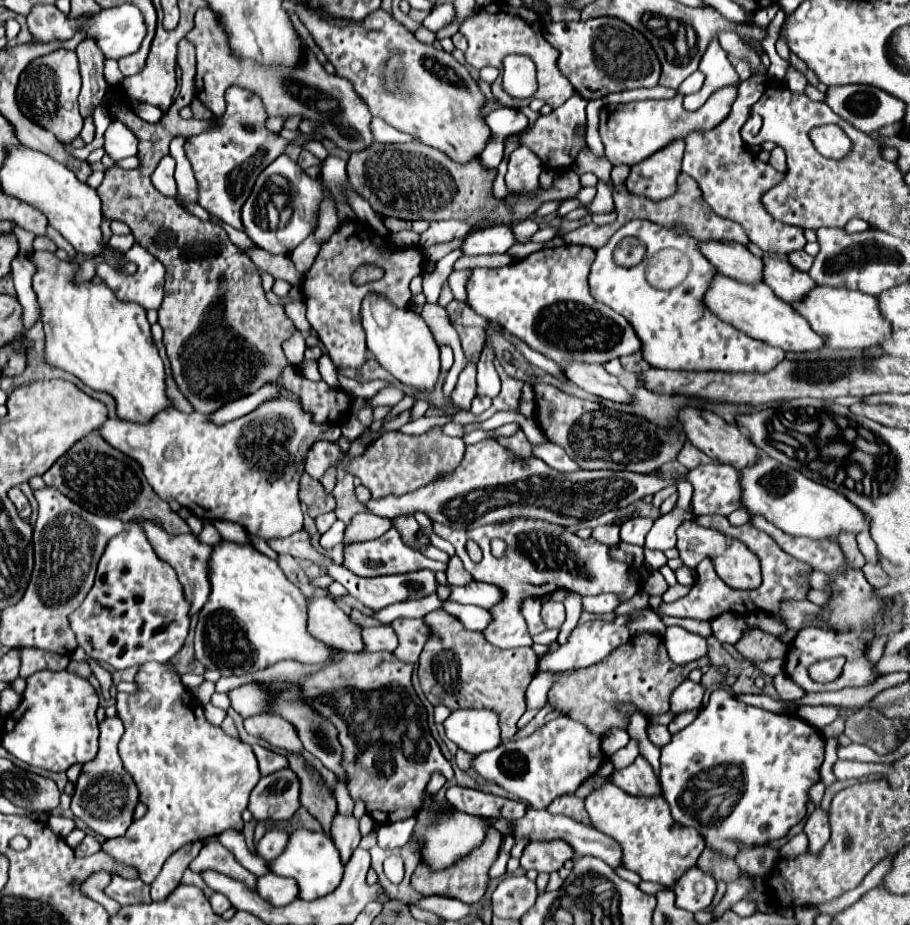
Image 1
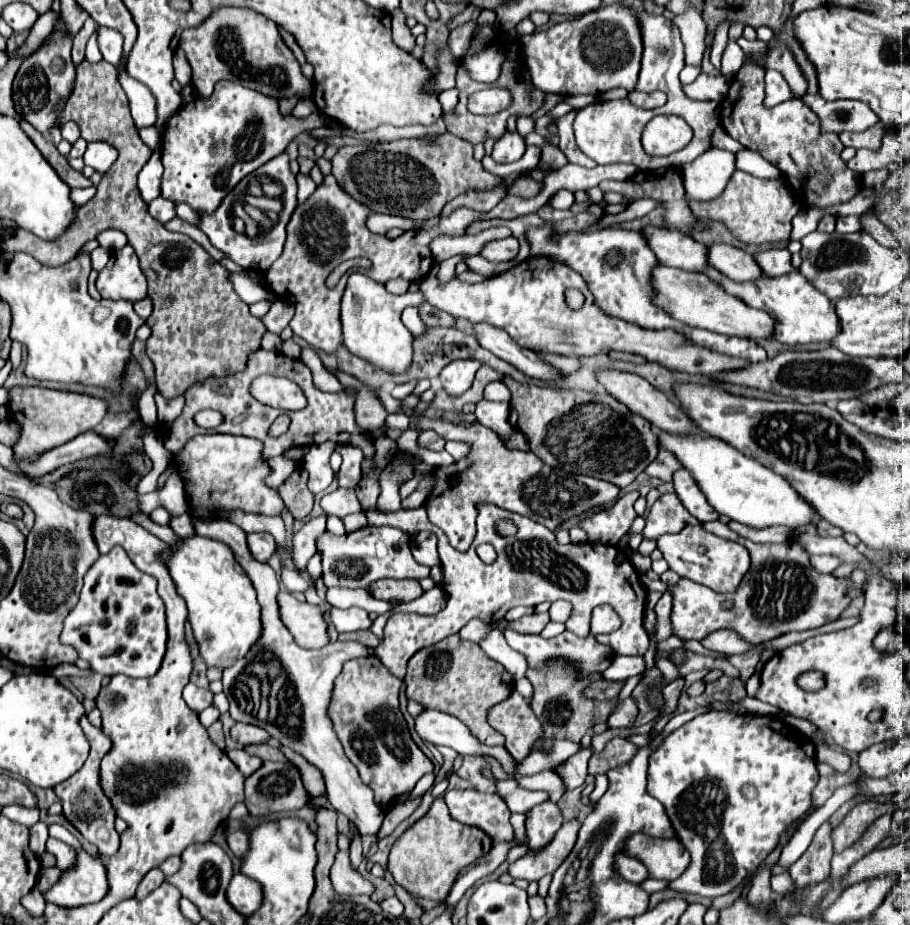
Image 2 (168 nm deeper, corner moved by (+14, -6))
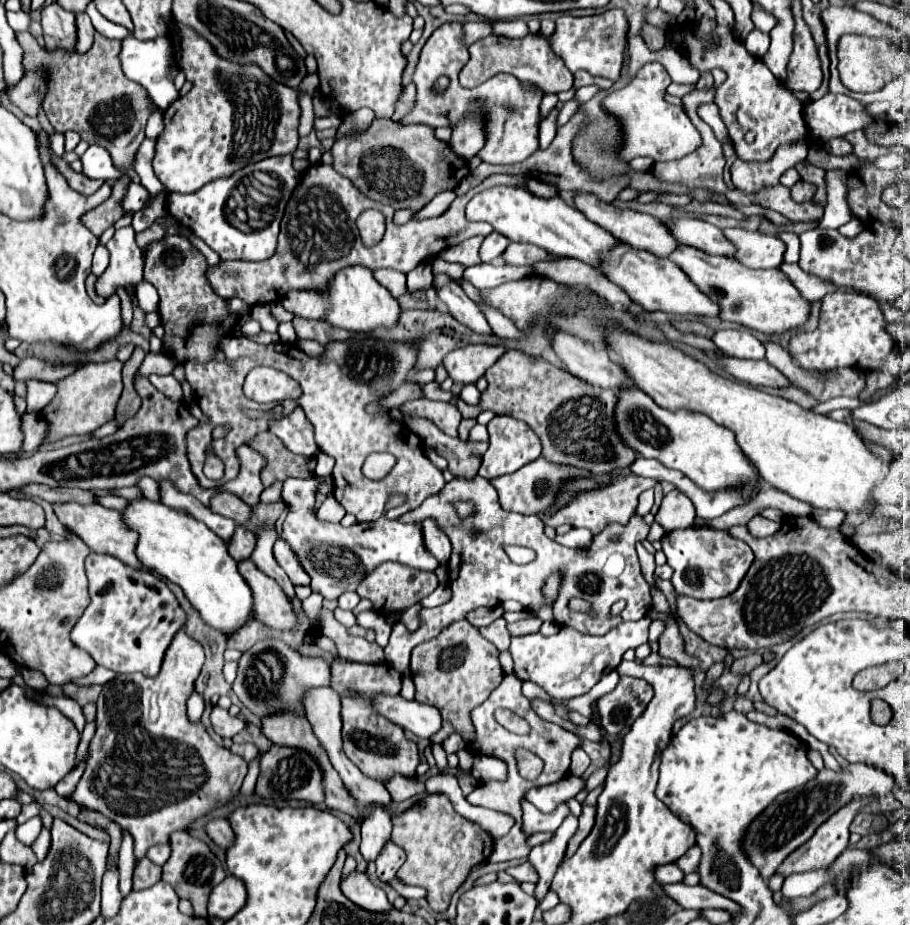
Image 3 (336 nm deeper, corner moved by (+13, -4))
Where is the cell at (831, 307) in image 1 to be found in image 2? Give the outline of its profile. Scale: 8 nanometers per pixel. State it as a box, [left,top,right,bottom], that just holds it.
[701,267,839,347]

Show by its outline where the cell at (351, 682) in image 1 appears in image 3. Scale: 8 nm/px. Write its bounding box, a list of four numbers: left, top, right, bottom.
[332,659,420,783]

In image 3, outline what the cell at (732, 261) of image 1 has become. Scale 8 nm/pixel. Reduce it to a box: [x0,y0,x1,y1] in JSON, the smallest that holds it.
[576,195,682,257]

